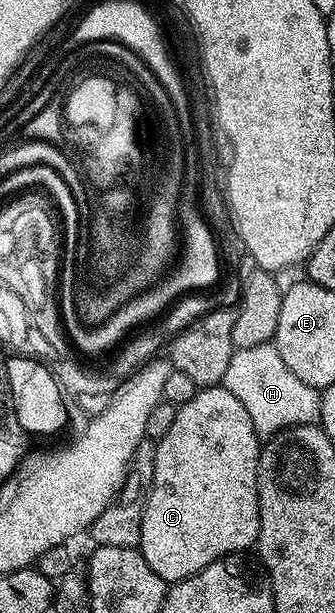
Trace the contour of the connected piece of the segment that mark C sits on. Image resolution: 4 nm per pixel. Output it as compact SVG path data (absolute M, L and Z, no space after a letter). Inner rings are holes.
M224 386L198 390L191 402L178 407L171 430L156 441L156 446L153 485L144 497L141 509L139 550L147 566L151 566L159 578L176 582L211 566L211 562L244 553L244 548L252 549L257 542L261 521L257 471L263 444L255 426L251 426L251 414L243 410L243 402Z

